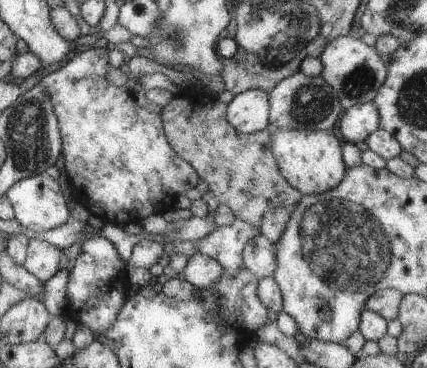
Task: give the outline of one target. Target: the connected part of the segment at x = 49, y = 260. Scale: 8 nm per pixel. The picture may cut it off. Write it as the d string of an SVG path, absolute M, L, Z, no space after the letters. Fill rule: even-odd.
M32 239L28 241L27 258L24 267L39 281L46 283L59 271L61 251L55 245Z

